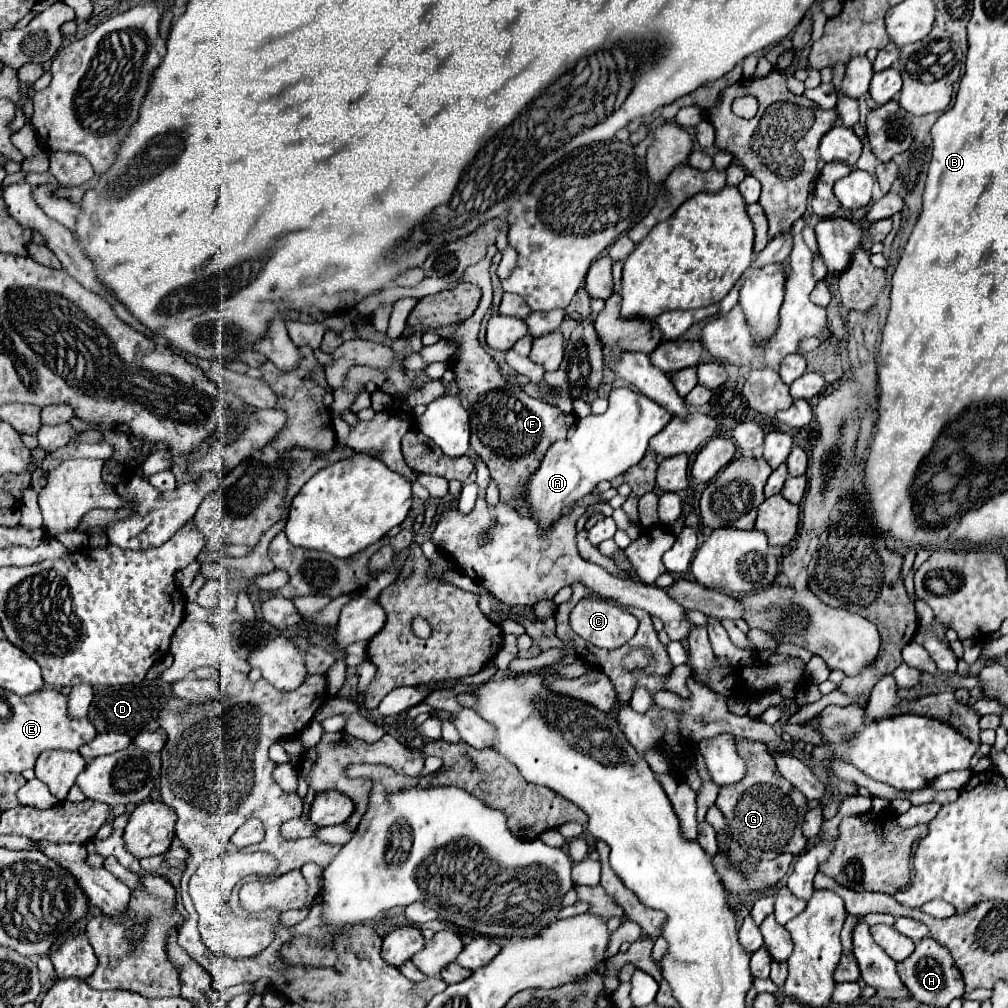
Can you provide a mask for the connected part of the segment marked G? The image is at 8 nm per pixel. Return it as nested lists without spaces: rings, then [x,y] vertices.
[[[741,740],[737,746],[741,756],[745,756],[747,774],[739,784],[723,786],[715,802],[731,828],[733,840],[757,860],[773,860],[779,854],[803,854],[807,848],[807,838],[803,836],[801,824],[809,810],[807,798],[795,788],[791,788],[789,794],[789,784],[779,776],[773,754],[765,744]]]

